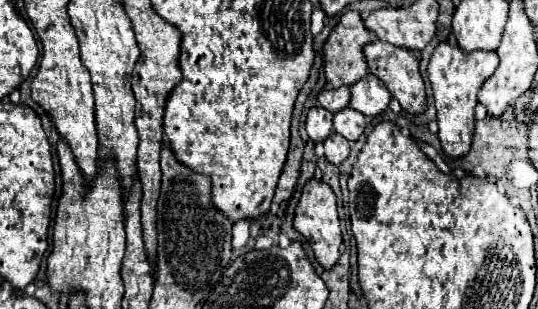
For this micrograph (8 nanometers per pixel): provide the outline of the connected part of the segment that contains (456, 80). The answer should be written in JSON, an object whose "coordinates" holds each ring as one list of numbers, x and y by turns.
{"coordinates":[[441,41,435,47,427,73,433,87,437,121,439,121,439,139,441,147,449,157,463,157,471,147,471,137,475,129,475,105,477,91,481,89,485,77,489,77,497,69,497,53,495,51,463,51,459,45,451,45,449,41]]}

